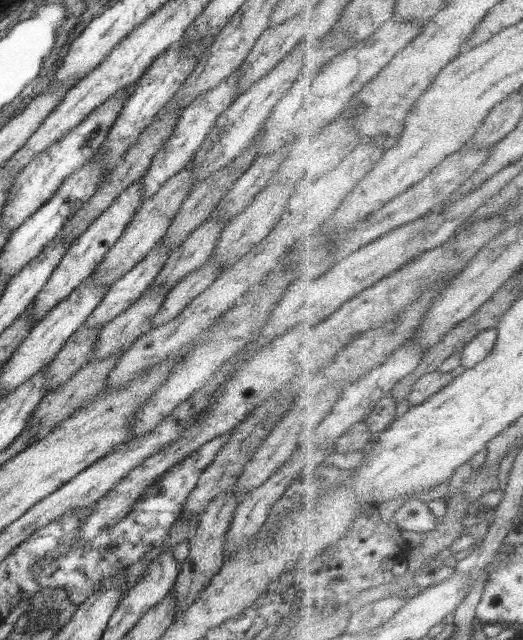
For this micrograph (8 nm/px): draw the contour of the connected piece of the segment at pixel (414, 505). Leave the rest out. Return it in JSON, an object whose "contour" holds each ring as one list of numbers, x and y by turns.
{"contour":[[408,499,397,511,394,523,401,529,422,533,434,531,439,527,441,520,436,517,436,513,428,507,426,501,420,499]]}

